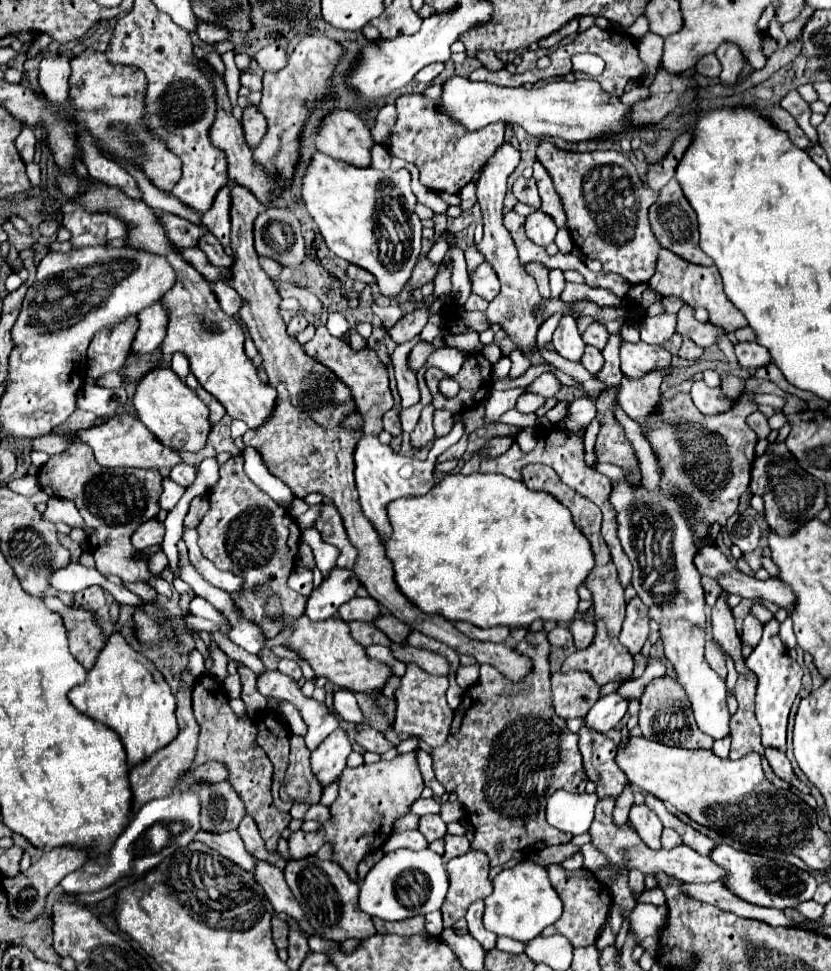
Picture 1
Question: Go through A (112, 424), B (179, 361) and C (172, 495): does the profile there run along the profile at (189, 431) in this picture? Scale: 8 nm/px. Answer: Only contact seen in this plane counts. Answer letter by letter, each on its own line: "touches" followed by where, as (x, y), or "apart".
A: touches (156, 436)
B: touches (173, 372)
C: apart

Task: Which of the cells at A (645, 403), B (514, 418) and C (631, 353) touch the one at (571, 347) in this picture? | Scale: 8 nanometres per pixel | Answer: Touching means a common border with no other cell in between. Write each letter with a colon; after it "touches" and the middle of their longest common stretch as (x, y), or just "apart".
A: apart
B: apart
C: apart

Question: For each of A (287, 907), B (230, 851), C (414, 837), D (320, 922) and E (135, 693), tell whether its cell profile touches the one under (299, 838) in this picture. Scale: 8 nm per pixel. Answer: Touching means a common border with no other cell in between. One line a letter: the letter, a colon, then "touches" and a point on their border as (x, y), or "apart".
A: apart
B: apart
C: touches (385, 840)
D: touches (344, 869)
E: apart

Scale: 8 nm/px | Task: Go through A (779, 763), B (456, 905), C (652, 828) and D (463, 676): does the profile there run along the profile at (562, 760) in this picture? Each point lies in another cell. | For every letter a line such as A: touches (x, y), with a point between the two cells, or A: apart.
A: apart
B: touches (485, 853)
C: apart
D: touches (477, 680)

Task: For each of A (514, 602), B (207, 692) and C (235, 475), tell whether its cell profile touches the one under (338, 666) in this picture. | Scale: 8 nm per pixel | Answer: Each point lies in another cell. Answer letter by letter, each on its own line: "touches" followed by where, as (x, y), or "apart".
A: apart
B: apart
C: touches (294, 617)

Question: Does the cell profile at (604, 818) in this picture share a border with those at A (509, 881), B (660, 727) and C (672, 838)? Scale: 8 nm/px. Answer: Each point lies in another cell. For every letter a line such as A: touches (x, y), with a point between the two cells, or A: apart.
A: apart
B: apart
C: touches (670, 848)

